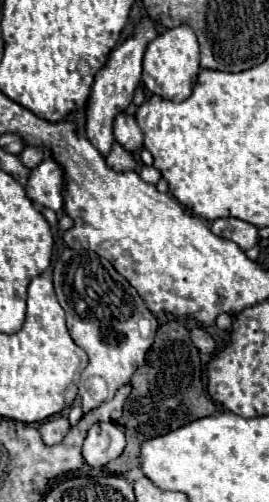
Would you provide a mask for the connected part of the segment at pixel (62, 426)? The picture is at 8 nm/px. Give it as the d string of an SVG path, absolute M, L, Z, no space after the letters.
M54 416L46 422L42 422L40 428L38 428L42 442L46 446L54 446L54 444L62 442L62 438L68 434L68 430L70 430L70 422L64 416Z

